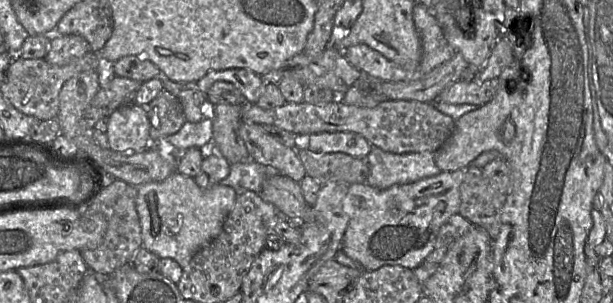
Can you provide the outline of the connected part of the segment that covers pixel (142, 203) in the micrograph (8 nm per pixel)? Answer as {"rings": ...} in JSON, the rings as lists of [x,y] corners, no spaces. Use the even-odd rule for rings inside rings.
{"rings":[[[177,171],[163,181],[139,186],[135,204],[141,225],[142,247],[159,259],[172,259],[182,269],[186,268],[196,253],[218,237],[236,196],[233,188],[220,183],[202,189],[194,178]]]}

